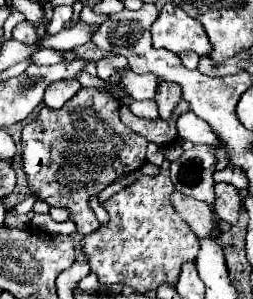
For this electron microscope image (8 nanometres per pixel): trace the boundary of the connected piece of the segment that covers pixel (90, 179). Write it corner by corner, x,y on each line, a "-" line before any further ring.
81,88
59,110
43,106
37,118
23,128
21,144
23,170
33,196
49,206
67,208
69,220
75,222
79,234
89,234
99,226
99,220
87,206
89,196
99,194
119,176
141,168
147,150
145,138
133,134
119,120
117,98
97,88

